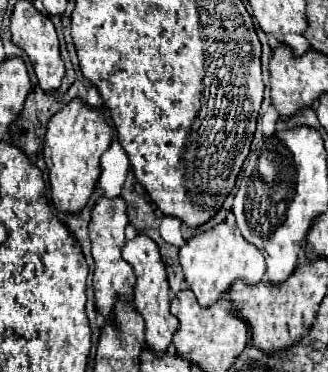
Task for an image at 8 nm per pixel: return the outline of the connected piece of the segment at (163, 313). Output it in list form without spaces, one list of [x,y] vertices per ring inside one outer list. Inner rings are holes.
[[[137,235],[135,239],[127,241],[127,245],[123,247],[123,259],[133,267],[135,275],[137,275],[133,305],[141,313],[141,317],[145,319],[147,349],[153,351],[153,353],[165,353],[171,345],[171,339],[173,339],[177,327],[179,327],[179,319],[169,313],[171,289],[169,289],[169,283],[167,283],[167,273],[165,273],[165,265],[161,261],[159,249],[155,247],[155,243],[149,237]]]

